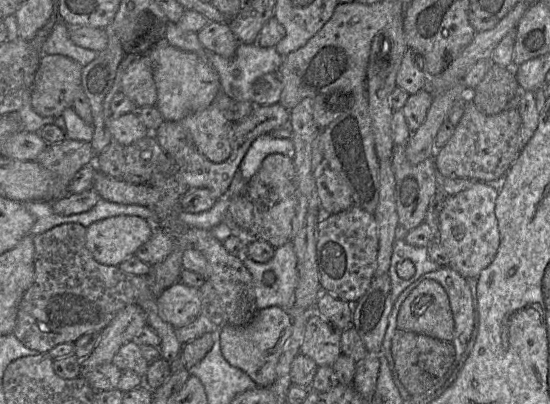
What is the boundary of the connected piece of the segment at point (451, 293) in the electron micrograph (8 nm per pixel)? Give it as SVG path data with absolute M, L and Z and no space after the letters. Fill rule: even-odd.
M449 266L425 273L417 279L415 286L425 279L438 281L448 294L454 318L454 336L451 343L455 348L454 368L461 360L471 338L475 323L475 307L467 279Z

